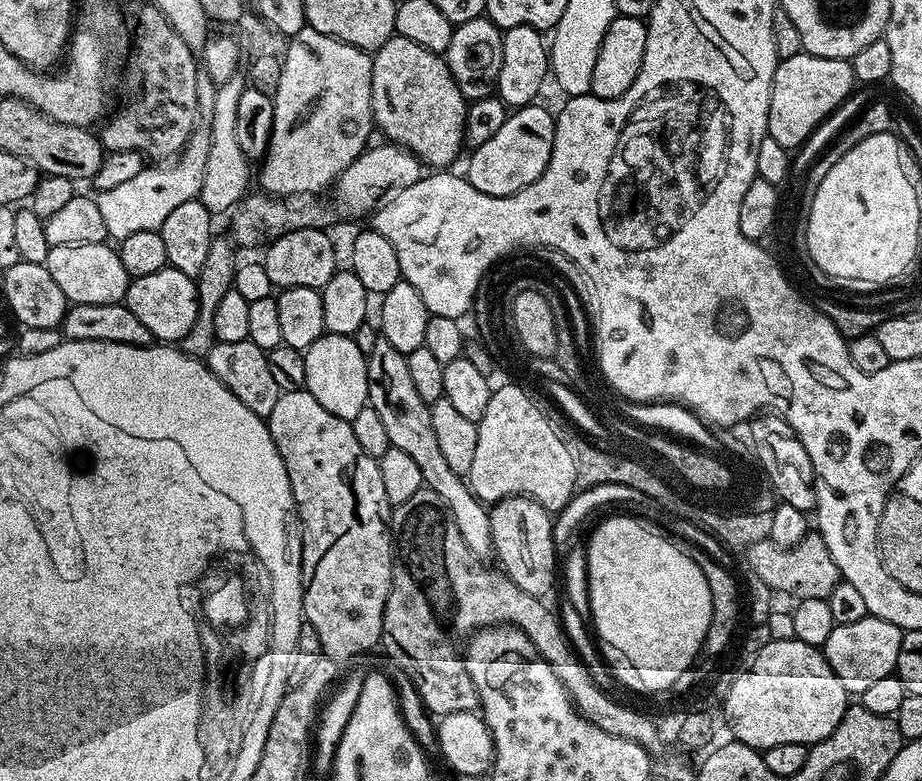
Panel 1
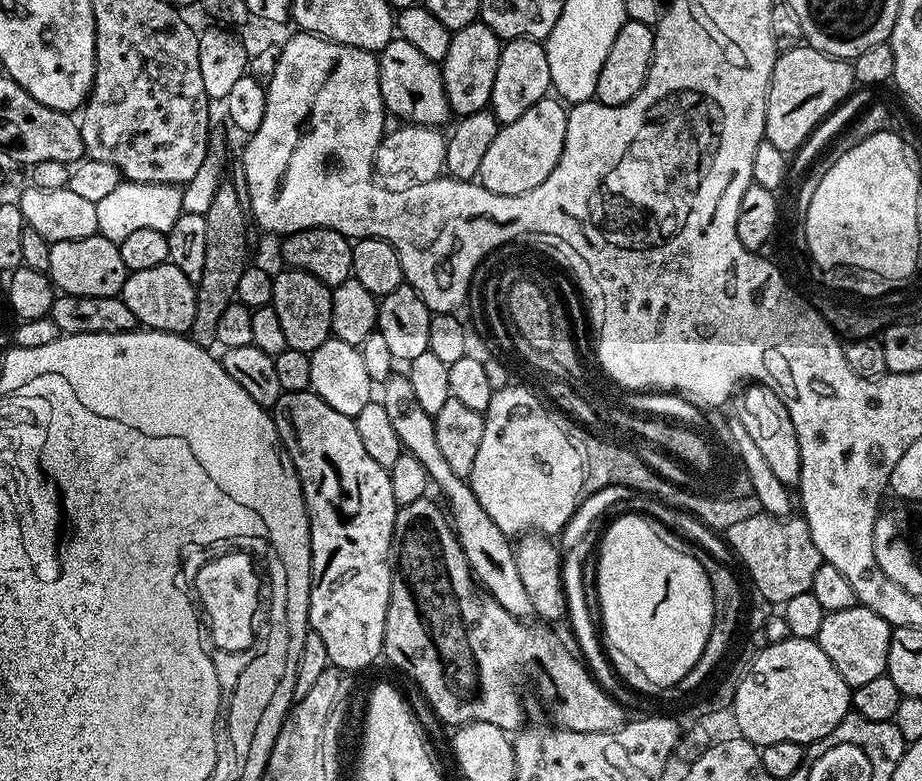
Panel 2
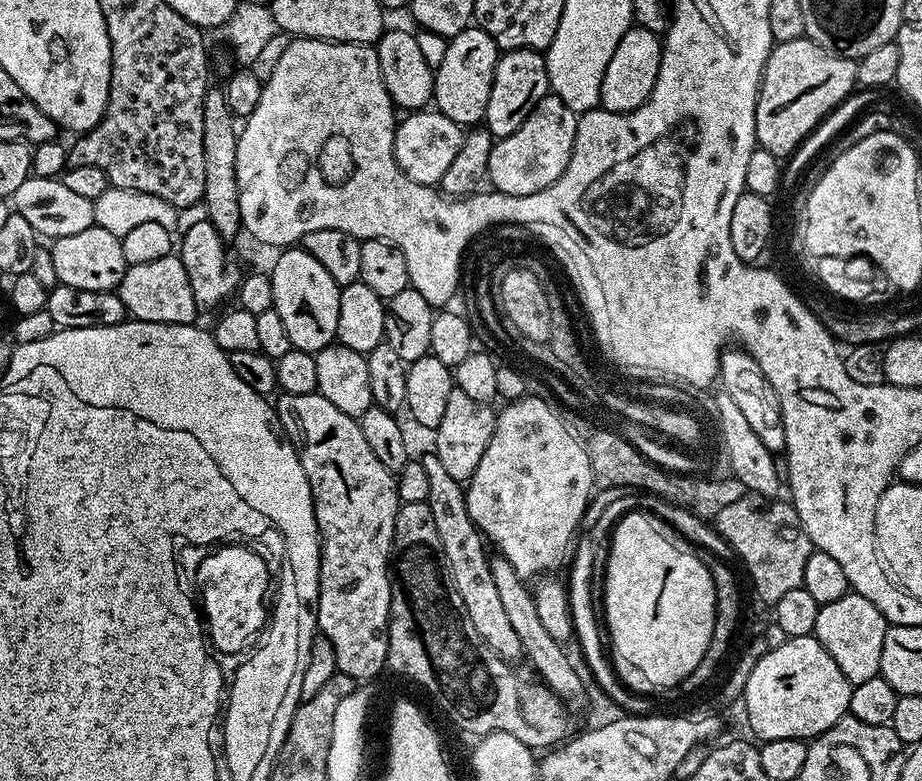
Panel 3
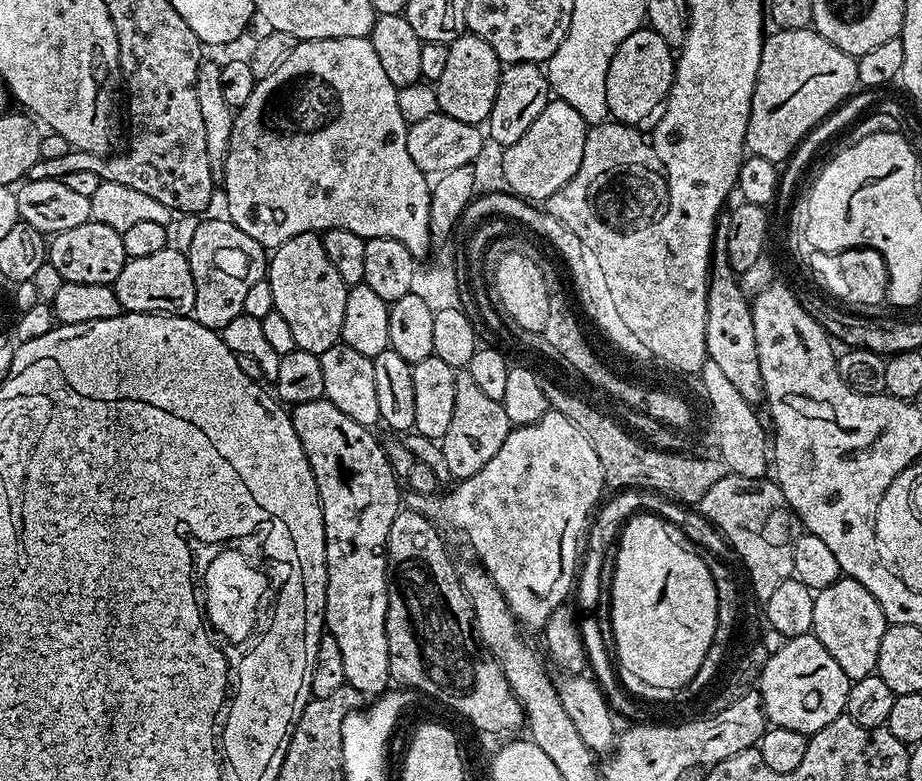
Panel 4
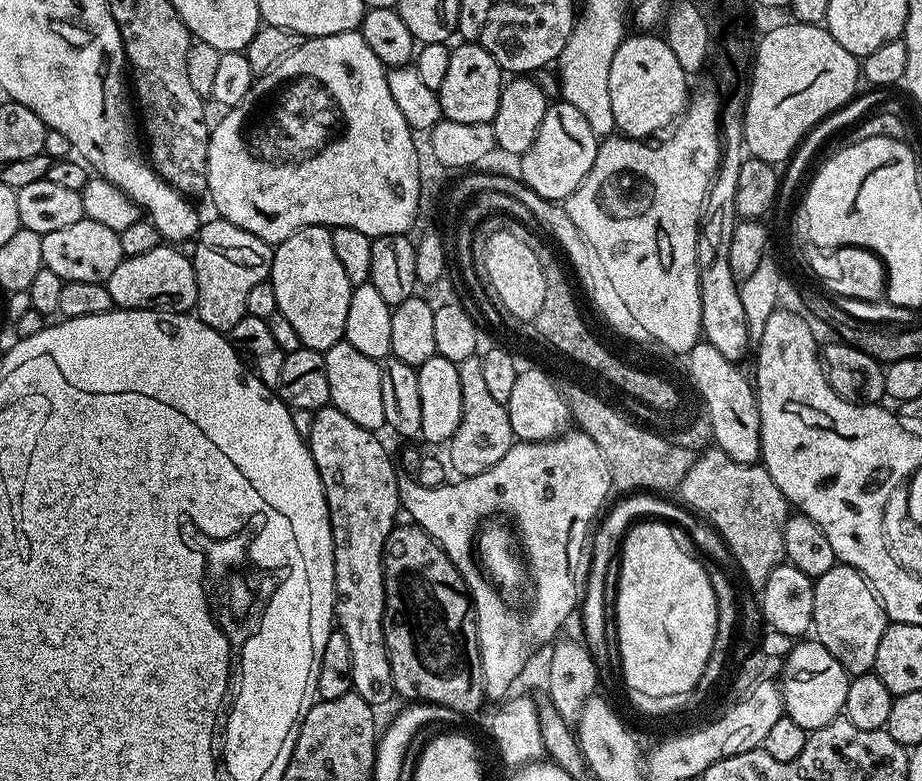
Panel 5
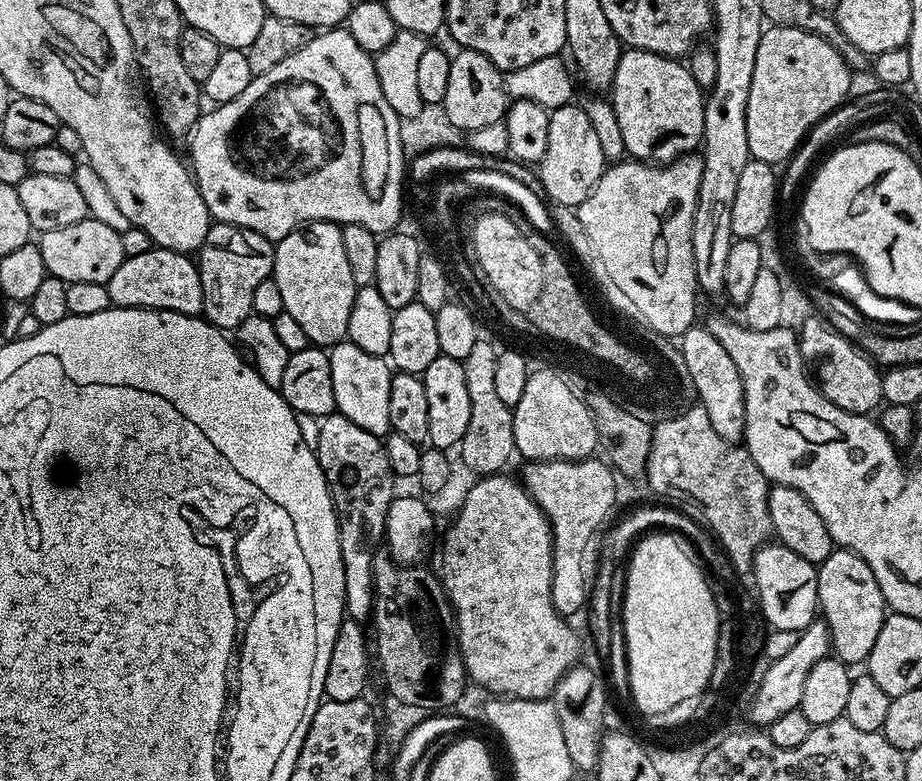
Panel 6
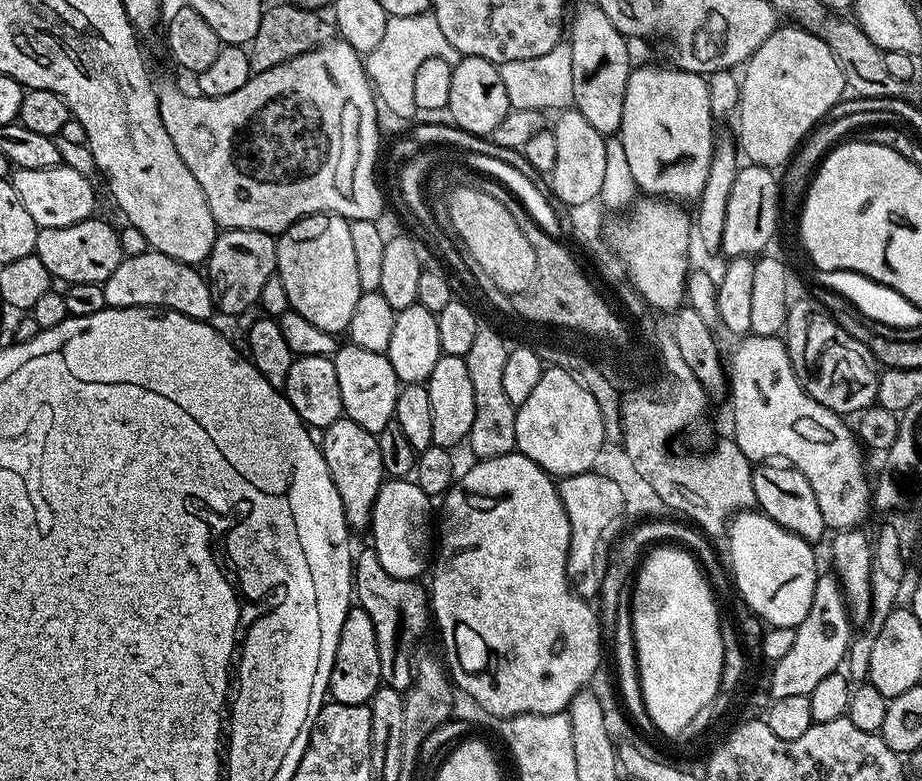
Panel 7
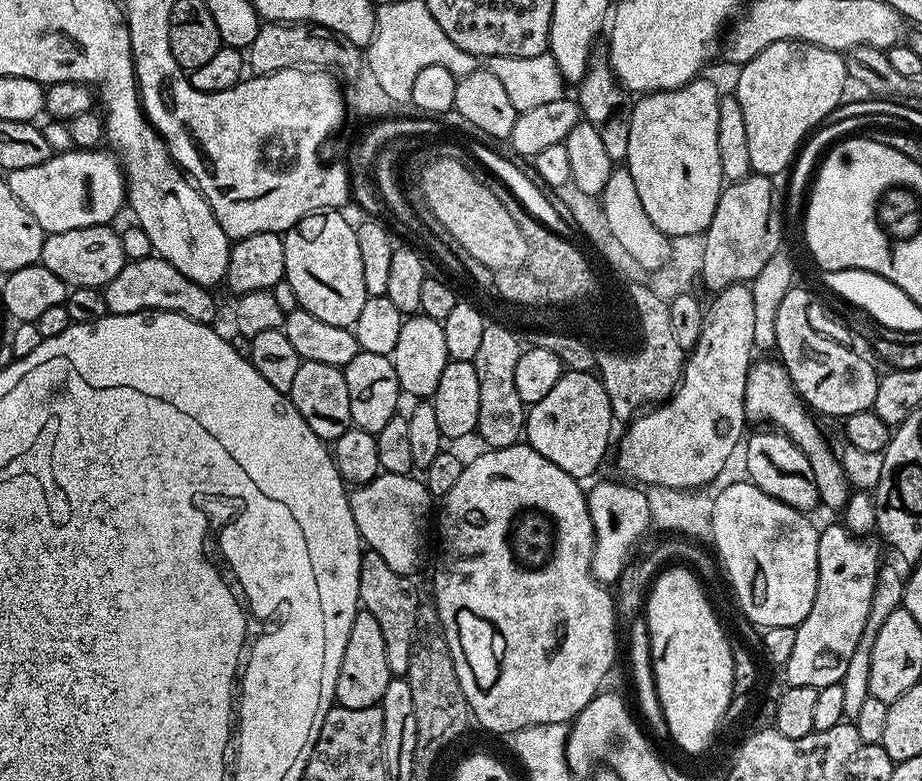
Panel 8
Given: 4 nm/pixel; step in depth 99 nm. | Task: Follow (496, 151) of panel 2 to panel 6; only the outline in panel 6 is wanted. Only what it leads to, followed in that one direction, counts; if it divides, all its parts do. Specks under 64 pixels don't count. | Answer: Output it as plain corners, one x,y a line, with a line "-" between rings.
569,102
551,109
546,154
542,154
538,165
544,196
553,205
575,209
594,190
605,167
602,146
594,135
594,126
590,126
590,118
586,118
583,107
579,103

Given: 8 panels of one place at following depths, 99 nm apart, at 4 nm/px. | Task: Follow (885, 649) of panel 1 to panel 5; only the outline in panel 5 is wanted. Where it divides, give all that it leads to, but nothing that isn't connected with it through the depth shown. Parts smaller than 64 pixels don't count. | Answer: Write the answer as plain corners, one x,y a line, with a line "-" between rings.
838,562
826,570
826,574
815,577
811,631
818,643
826,646
834,658
838,658
849,677
860,676
875,669
878,645
882,643
882,634
889,623
880,600
858,570

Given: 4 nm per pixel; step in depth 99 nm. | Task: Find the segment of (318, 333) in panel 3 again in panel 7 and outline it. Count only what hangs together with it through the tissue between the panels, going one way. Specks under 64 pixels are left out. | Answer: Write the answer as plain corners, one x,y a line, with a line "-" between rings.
315,212
313,216
302,216
299,220
285,228
279,233
276,241
276,265
278,267
278,275
282,286
286,286
286,298
288,299
288,307
291,311
302,314
302,318
306,318
308,322
314,322
314,326
318,326
318,330
326,330
333,334
347,333
350,326
350,320
354,318
354,310
358,306
362,295
362,277
358,274
358,258
354,254
354,238
350,238
350,222
344,216
339,216
333,212

